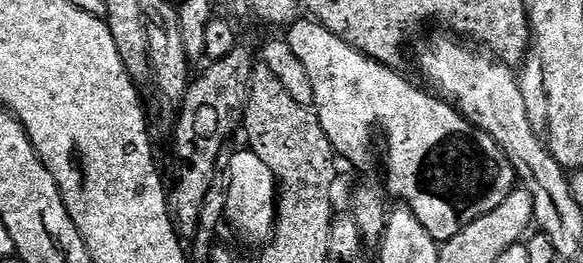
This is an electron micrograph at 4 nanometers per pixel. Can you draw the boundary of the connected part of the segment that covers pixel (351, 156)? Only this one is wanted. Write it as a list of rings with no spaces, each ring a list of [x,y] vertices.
[[[312,18],[294,20],[288,25],[287,32],[291,54],[295,54],[299,62],[303,62],[303,70],[307,70],[307,78],[311,78],[311,107],[316,112],[319,126],[323,126],[323,134],[327,134],[334,153],[342,161],[367,163],[369,147],[373,144],[373,128],[381,127],[381,132],[385,135],[384,183],[388,195],[392,199],[394,196],[397,202],[411,209],[415,218],[423,222],[423,230],[427,230],[433,240],[444,242],[455,238],[459,230],[471,226],[471,222],[483,218],[483,214],[491,214],[491,210],[495,210],[495,206],[503,203],[507,194],[513,192],[518,183],[517,175],[503,150],[499,150],[495,138],[476,128],[448,100],[424,87],[416,88],[407,77],[397,73],[396,67],[381,64],[355,50],[347,42],[343,42],[343,38],[331,34],[331,30]]]

